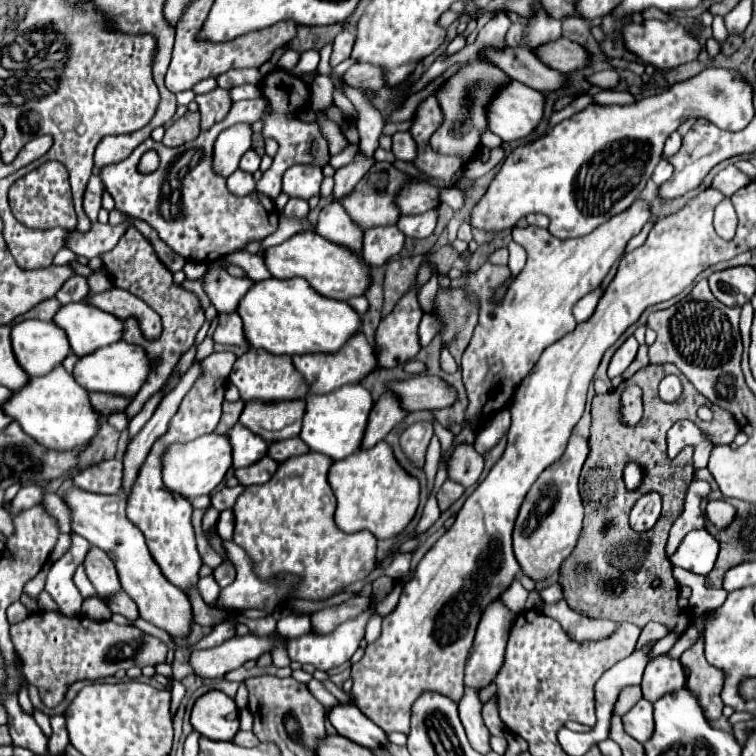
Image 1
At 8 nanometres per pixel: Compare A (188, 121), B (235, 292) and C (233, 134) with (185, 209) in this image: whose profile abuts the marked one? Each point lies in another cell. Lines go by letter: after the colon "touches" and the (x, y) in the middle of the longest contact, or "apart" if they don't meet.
A: touches (180, 144)
B: touches (215, 260)
C: touches (214, 144)

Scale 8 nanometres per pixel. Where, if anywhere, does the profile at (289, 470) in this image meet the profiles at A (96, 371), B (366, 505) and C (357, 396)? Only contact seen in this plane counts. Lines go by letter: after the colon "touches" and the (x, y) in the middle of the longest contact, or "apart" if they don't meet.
A: apart
B: touches (336, 506)
C: touches (323, 454)

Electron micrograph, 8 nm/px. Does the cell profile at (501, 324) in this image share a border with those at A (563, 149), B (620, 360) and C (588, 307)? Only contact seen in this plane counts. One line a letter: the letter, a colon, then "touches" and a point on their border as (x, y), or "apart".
A: touches (595, 227)
B: apart
C: touches (579, 300)

